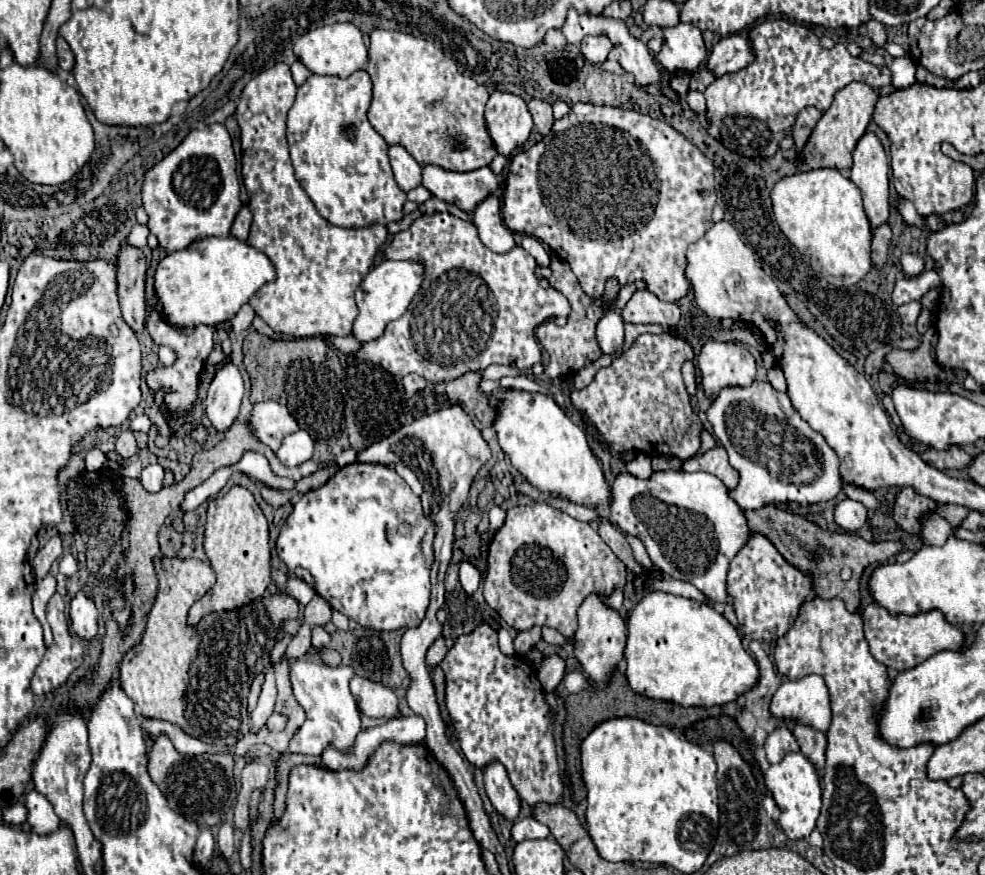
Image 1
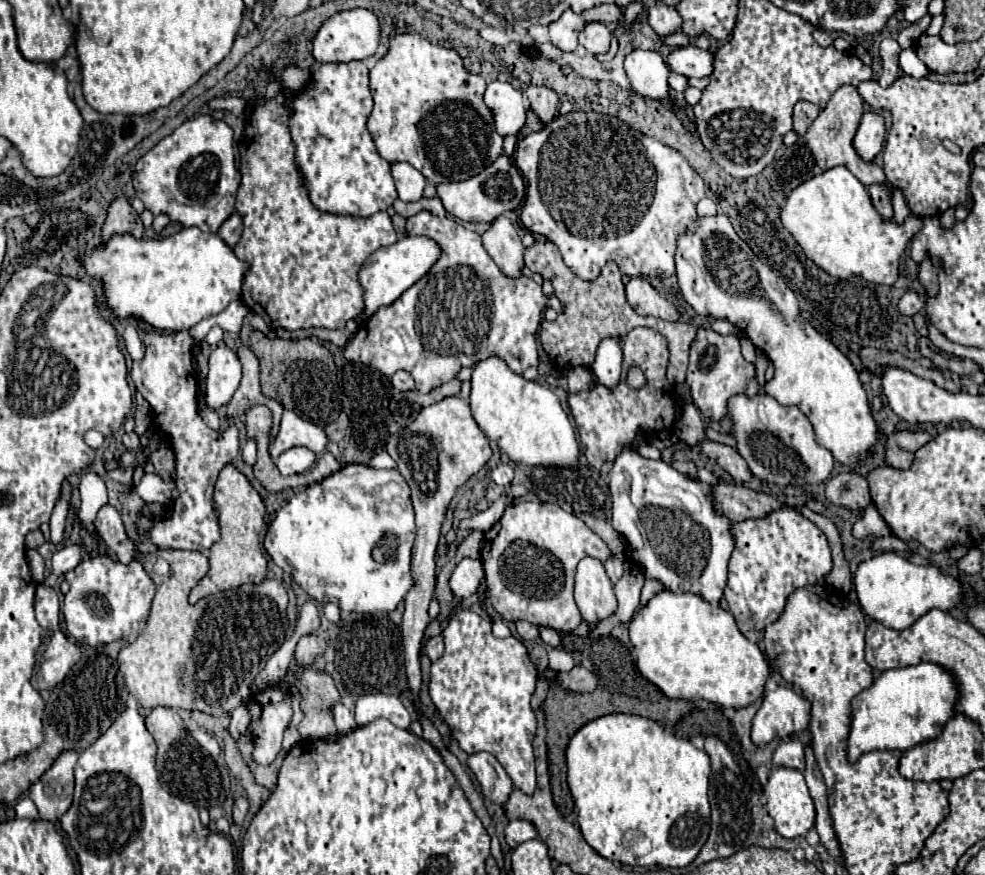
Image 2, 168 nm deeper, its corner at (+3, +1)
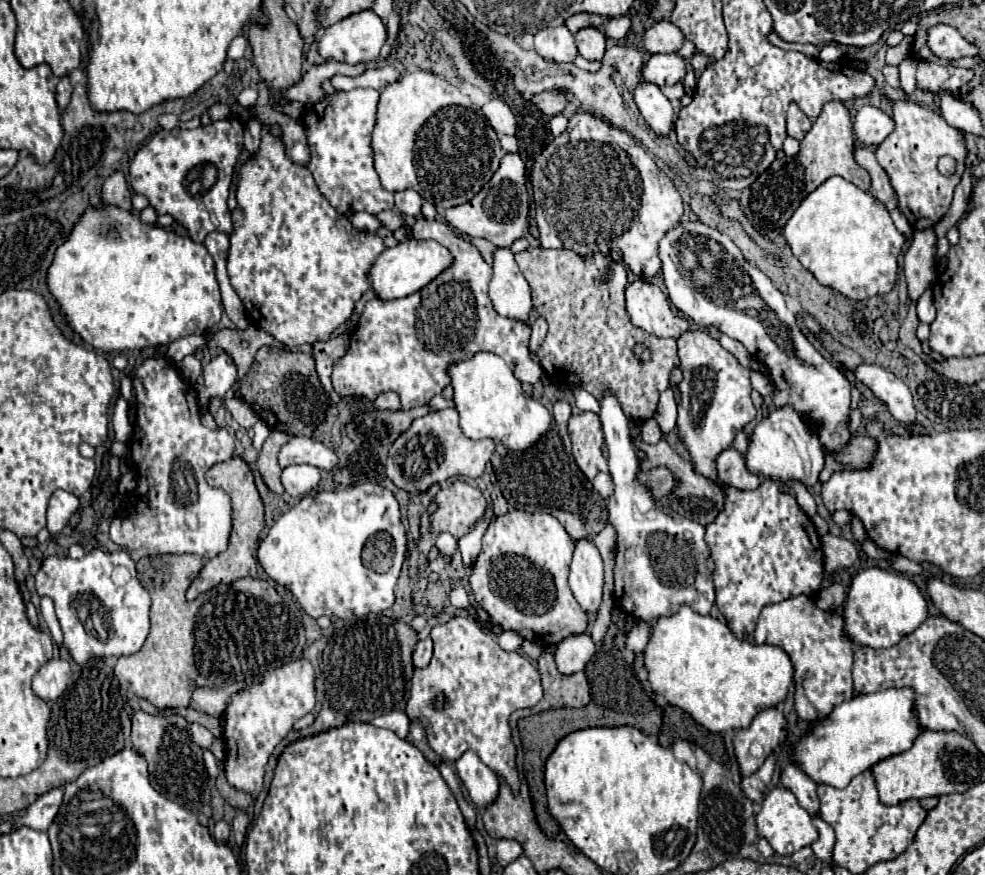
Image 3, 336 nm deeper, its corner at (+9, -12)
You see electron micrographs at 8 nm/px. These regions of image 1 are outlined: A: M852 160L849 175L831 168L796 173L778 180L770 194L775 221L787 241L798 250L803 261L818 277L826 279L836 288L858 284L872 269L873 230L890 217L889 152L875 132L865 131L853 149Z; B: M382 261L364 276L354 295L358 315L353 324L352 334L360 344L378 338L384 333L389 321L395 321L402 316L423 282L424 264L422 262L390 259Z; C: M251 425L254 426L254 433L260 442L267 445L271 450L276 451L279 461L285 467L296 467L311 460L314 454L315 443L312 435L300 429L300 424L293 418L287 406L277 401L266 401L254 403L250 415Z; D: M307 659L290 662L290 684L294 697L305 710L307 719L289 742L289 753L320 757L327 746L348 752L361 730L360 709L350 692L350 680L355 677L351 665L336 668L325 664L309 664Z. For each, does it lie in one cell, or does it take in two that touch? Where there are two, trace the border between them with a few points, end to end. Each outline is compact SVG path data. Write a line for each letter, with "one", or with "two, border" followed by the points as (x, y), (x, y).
A: two, border (849, 175), (849, 178), (860, 191), (864, 212), (873, 229)
B: one
C: two, border (300, 429), (287, 435), (282, 440), (281, 445), (275, 450)
D: one

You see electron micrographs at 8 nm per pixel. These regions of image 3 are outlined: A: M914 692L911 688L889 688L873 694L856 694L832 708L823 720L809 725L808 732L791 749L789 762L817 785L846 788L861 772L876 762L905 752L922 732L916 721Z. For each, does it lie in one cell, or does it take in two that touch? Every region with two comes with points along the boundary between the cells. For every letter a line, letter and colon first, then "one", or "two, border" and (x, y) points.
A: one

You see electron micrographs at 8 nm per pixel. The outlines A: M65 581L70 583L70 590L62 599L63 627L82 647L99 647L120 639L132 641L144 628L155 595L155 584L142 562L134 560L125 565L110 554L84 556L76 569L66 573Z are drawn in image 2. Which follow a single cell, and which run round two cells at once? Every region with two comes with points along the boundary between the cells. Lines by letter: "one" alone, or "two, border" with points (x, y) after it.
A: one

